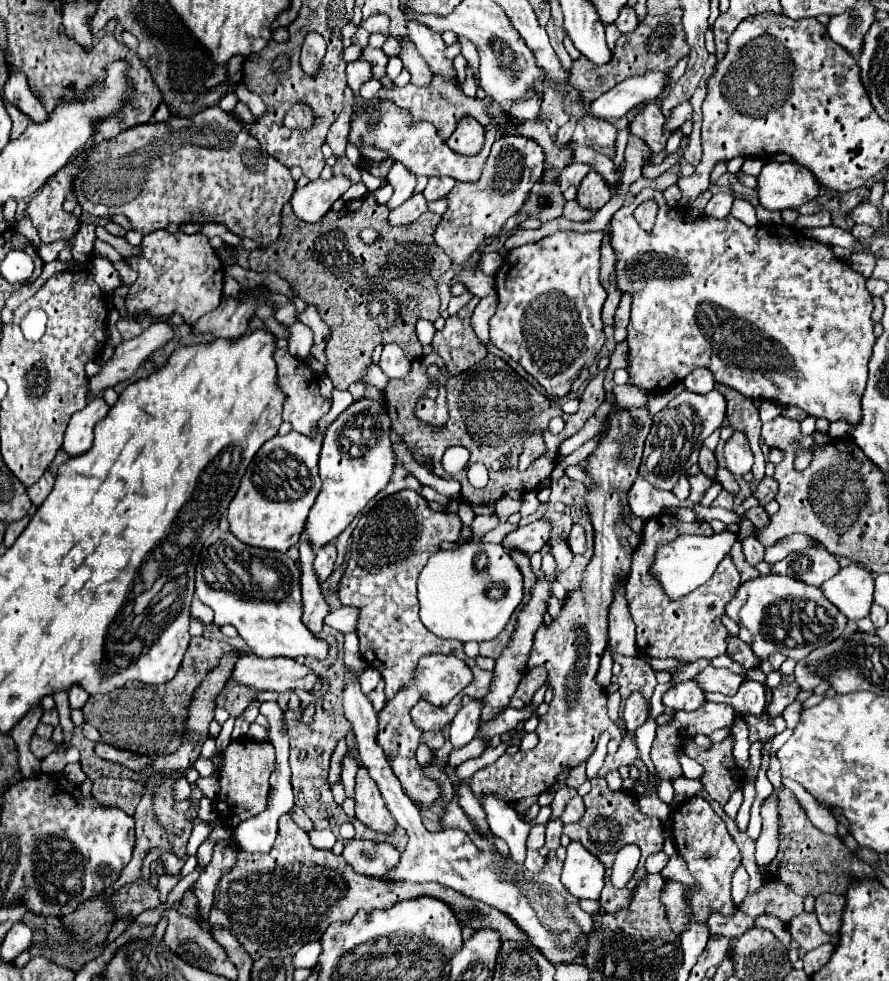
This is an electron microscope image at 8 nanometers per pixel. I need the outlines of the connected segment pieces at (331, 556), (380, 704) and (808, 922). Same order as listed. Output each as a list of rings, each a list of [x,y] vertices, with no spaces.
[[[327,543],[323,545],[323,549],[317,549],[317,559],[315,559],[315,573],[319,577],[319,581],[325,581],[335,567],[335,559],[337,559],[337,549],[335,543]]]
[[[383,679],[379,681],[379,685],[367,695],[369,699],[371,699],[371,703],[373,703],[373,707],[375,707],[375,711],[381,711],[383,707],[385,707],[385,703],[387,703],[387,697],[385,697],[385,689],[383,689]]]
[[[799,913],[799,917],[793,917],[789,921],[789,933],[791,933],[791,939],[805,951],[811,951],[823,943],[837,943],[839,937],[837,935],[827,935],[821,927],[819,927],[819,921],[817,921],[817,915],[815,913]]]

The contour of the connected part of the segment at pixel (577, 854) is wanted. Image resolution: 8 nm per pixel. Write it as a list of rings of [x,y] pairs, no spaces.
[[[571,841],[567,847],[567,859],[563,863],[561,883],[577,899],[599,899],[603,889],[605,867],[583,845]]]

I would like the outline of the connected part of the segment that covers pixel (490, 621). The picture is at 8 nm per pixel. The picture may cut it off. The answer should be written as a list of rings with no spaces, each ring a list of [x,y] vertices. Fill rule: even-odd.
[[[467,541],[453,551],[435,553],[421,571],[419,617],[441,639],[491,641],[495,639],[523,599],[523,575],[503,545]]]

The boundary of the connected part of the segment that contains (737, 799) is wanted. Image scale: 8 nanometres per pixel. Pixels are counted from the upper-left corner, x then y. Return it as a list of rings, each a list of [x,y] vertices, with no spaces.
[[[744,786],[738,788],[730,797],[729,801],[726,803],[726,805],[723,807],[725,809],[725,812],[731,819],[735,819],[737,812],[743,802],[743,789]]]

